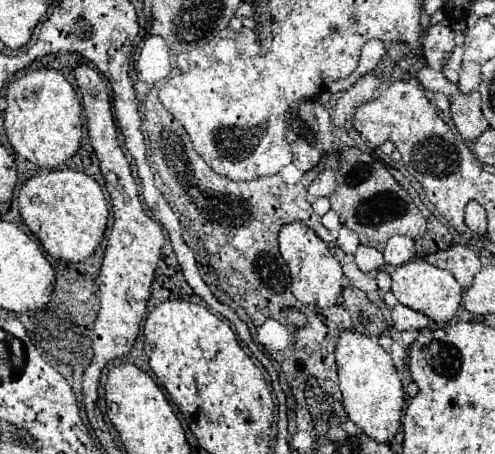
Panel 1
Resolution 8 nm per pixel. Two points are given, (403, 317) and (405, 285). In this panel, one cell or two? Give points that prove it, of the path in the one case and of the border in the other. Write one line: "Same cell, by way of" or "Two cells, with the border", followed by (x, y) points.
Two cells, with the border (391, 291), (400, 304), (412, 308), (412, 310), (416, 310), (420, 314), (424, 314), (424, 316), (430, 318), (433, 324)

